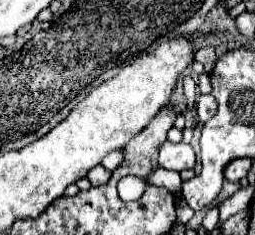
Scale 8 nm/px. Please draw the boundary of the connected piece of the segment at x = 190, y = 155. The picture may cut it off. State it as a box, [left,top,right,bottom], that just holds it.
[158,141,194,171]

